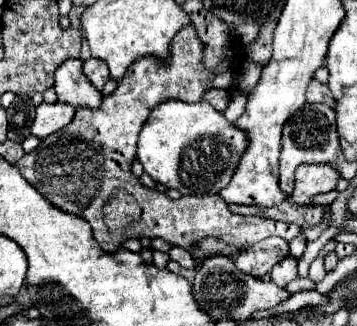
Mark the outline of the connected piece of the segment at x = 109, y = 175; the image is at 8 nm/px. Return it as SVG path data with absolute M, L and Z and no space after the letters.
M183 28L173 38L171 62L167 66L153 58L137 60L123 76L117 90L103 98L99 112L79 108L73 122L65 130L41 140L37 150L25 154L17 162L17 168L21 170L23 178L55 208L73 212L75 216L87 220L93 228L97 244L105 252L115 252L125 240L143 236L163 238L169 244L177 244L189 252L197 240L207 236L221 238L225 244L237 250L249 248L251 244L269 236L281 236L285 240L295 238L301 230L295 224L233 214L217 194L201 198L181 196L179 200L171 200L157 190L145 188L131 172L137 150L137 134L151 110L171 98L199 102L203 92L209 88L211 78L233 66L235 52L237 48L231 48L225 64L219 64L215 72L207 72L203 66L203 46L195 34L195 28Z

